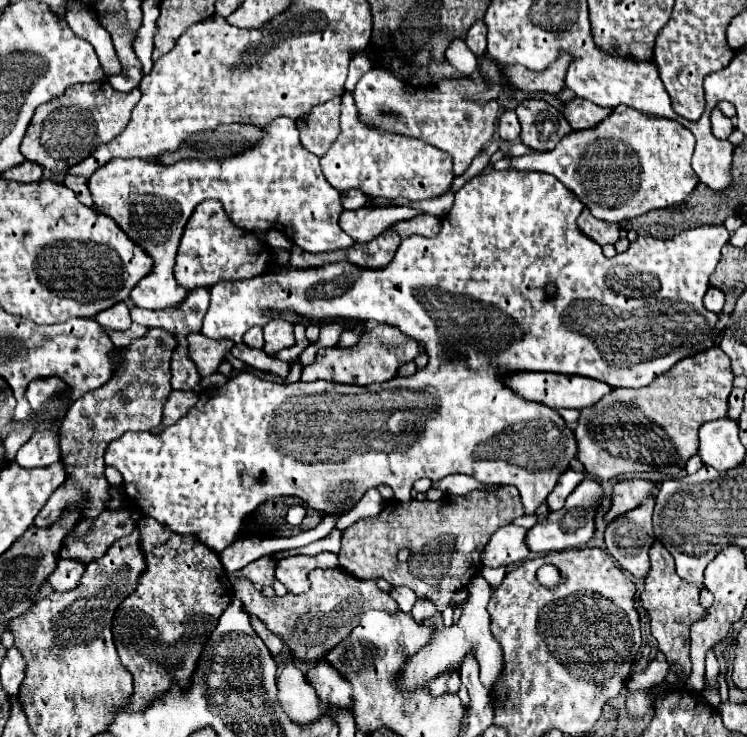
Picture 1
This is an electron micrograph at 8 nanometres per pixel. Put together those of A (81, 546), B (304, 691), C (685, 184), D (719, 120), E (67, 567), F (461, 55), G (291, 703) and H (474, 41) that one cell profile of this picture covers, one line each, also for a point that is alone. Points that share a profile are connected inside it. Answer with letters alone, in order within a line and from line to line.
A
B G
C
D
E
F
H

